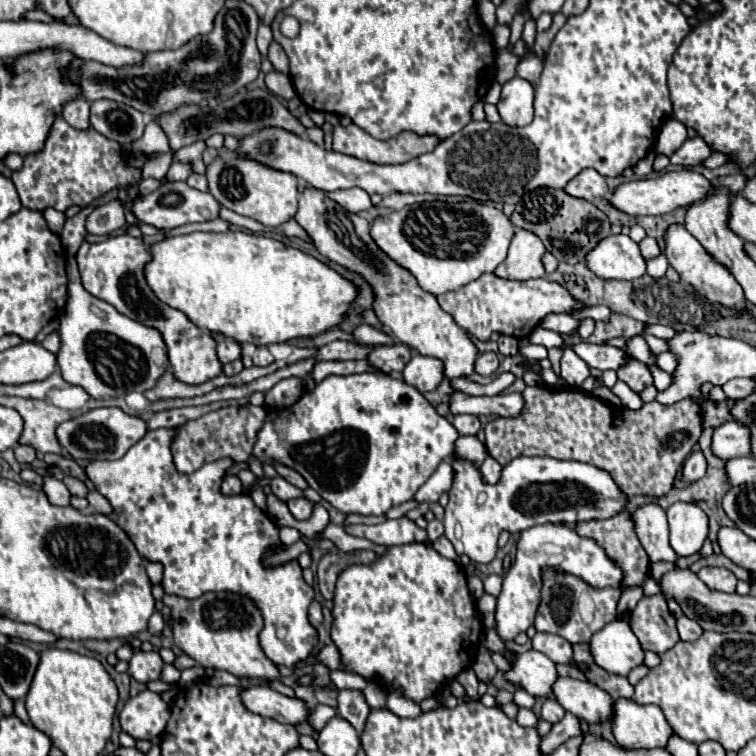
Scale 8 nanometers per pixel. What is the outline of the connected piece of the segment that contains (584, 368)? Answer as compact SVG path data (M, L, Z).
M567 348L563 352L563 358L561 358L561 378L569 384L569 386L579 386L583 384L587 378L591 376L591 370L589 366L571 350Z

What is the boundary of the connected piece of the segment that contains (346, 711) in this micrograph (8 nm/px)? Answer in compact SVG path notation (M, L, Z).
M341 690L337 710L339 710L339 716L343 720L347 720L359 734L365 730L371 708L367 706L361 692L357 692L357 690Z

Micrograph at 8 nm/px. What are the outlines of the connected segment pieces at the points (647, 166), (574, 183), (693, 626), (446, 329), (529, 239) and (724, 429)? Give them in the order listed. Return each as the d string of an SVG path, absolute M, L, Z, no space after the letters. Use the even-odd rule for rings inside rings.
M649 152L643 160L639 160L639 164L635 164L635 168L633 168L633 172L635 172L635 176L641 176L641 178L645 178L645 176L649 176L651 172L653 172L653 160L655 160L655 152Z
M593 168L579 172L579 176L575 176L565 186L565 192L573 198L583 198L583 200L597 200L597 198L605 198L609 194L605 178L599 176L599 172L595 172Z
M685 614L677 618L677 630L679 630L679 636L681 636L683 640L697 640L697 638L703 634L701 626L699 626L695 620L687 618Z
M307 186L299 196L299 210L295 220L309 234L321 256L361 274L375 288L373 310L383 326L391 330L391 336L423 356L441 358L445 364L445 376L449 378L469 376L473 372L477 348L469 340L467 332L463 332L463 328L459 328L455 320L441 310L433 294L423 292L417 280L405 268L395 264L385 252L379 250L379 246L369 236L369 222L365 218L343 210L323 190Z
M517 228L513 244L503 264L495 268L495 276L507 280L529 280L545 276L541 256L545 254L543 242L529 230Z
M725 422L713 434L713 454L719 458L751 456L751 430L741 422Z

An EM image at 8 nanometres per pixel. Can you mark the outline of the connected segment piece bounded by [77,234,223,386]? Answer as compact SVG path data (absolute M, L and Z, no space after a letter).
M127 234L107 238L97 244L87 244L77 252L77 264L81 272L81 282L83 288L93 294L95 298L101 298L115 306L123 316L141 322L143 326L159 330L167 354L169 354L169 364L173 366L173 376L179 382L185 382L189 386L203 384L215 376L221 374L223 366L217 358L217 342L215 338L207 332L195 326L183 312L163 304L149 288L145 280L145 266L151 262L151 250L143 242L143 238L133 238Z

